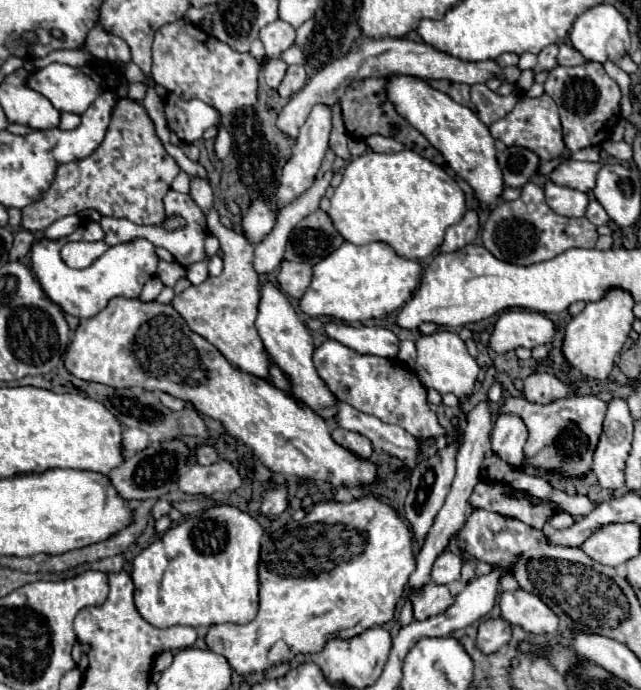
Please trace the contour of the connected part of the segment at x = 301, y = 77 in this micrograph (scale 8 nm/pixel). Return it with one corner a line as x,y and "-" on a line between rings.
289,66
283,82
277,88
279,96
281,98
291,98
295,92
299,92
303,88
305,80
307,80
307,74
305,74
303,66

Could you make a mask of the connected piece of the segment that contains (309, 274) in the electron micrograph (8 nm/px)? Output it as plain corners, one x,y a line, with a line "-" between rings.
283,262
277,276
279,288
297,300
305,294
311,280
313,280
313,268
307,262

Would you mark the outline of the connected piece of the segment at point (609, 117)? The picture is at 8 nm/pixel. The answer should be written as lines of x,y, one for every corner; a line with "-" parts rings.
585,62
581,66
555,66
549,72
545,82
545,92
557,102
561,124
563,124
563,140
569,152
577,152
587,146
599,146
611,138
613,128
617,126
621,90
615,80
611,80
599,62

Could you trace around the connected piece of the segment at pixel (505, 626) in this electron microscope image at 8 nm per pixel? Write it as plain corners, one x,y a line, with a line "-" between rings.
489,618
479,624
477,632
477,646
485,654
493,654
507,646
511,640
511,624
505,618

